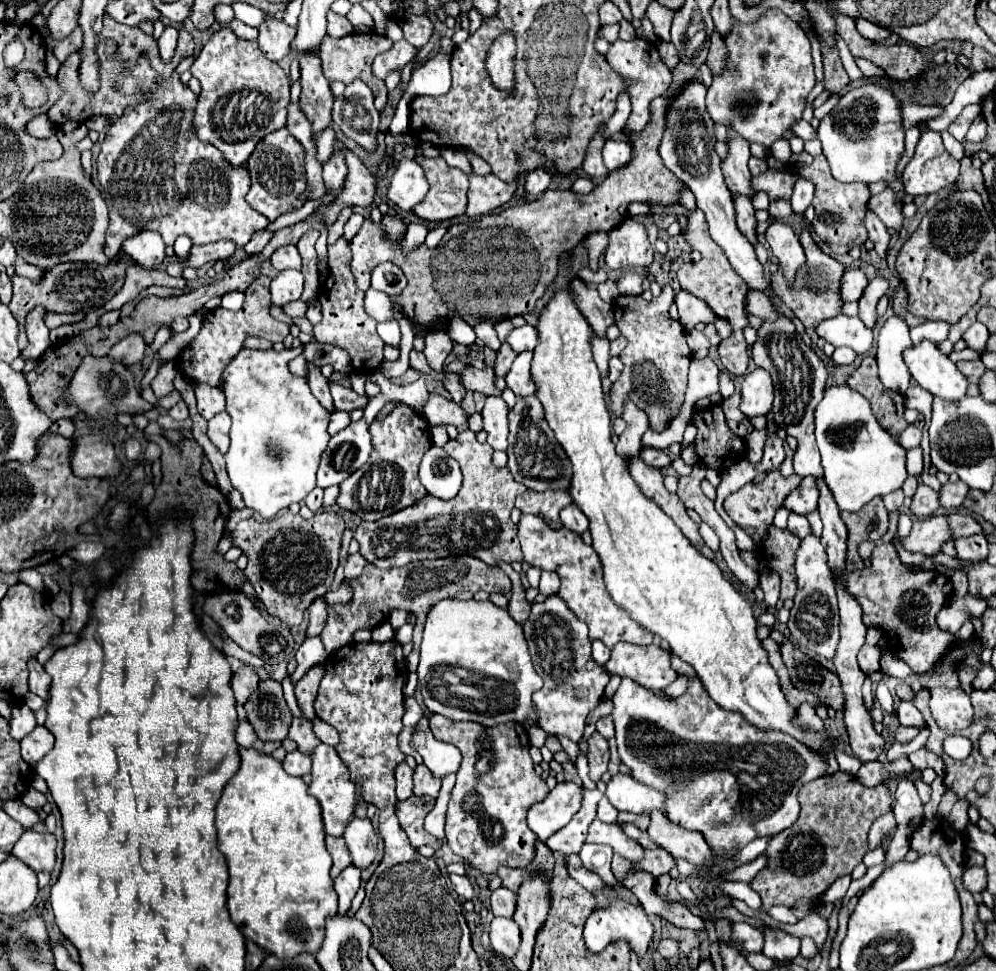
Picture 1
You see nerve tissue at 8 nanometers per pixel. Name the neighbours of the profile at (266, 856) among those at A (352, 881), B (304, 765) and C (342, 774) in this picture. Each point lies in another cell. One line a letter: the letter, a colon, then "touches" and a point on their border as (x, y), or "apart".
A: touches (336, 894)
B: touches (289, 773)
C: touches (320, 808)

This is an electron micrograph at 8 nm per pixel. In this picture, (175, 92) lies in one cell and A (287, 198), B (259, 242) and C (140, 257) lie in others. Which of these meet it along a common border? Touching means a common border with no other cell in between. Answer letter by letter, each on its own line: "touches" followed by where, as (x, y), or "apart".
A: touches (247, 193)
B: touches (252, 236)
C: touches (139, 232)

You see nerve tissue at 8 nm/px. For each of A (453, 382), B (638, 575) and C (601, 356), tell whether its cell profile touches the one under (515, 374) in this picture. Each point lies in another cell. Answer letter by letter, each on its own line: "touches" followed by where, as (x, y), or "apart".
A: apart
B: touches (530, 373)
C: apart

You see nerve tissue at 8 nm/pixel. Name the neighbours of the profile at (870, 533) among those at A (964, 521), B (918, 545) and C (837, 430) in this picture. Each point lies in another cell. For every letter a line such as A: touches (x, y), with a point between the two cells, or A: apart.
A: apart
B: apart
C: touches (862, 506)

